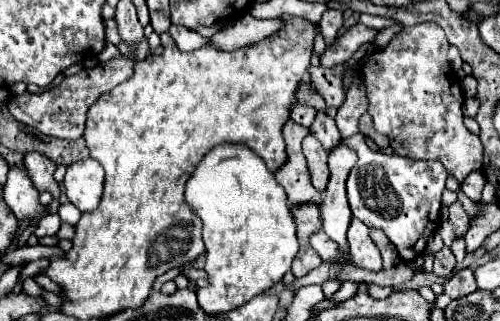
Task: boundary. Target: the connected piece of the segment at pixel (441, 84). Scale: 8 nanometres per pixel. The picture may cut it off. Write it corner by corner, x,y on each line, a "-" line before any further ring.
421,23
415,27
403,27
399,33
393,35
391,43
383,49
377,49
365,65
361,67
367,99
369,99
369,115
373,125
379,133
389,137
389,145
395,153
401,153
409,159
423,159
423,161
439,161
459,183
471,173
481,169
483,165
483,145
479,135
473,135
463,125
461,105
463,105
463,91
457,85
457,75
453,73
447,61
447,47
449,41
443,29
435,23

